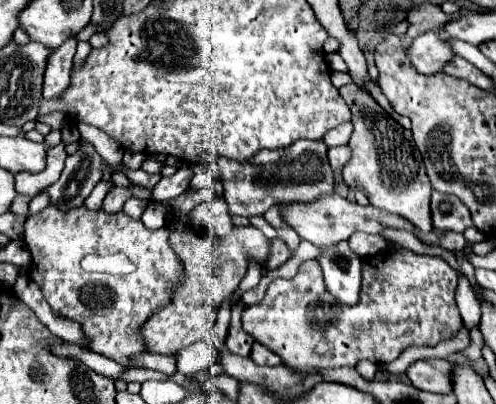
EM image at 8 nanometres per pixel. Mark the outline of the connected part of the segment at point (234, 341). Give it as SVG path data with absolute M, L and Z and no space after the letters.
M241 300L237 304L233 304L233 308L231 308L231 322L229 322L229 330L227 330L227 348L233 354L249 356L253 338L241 328L241 312L243 312L243 308L245 308L245 304Z

